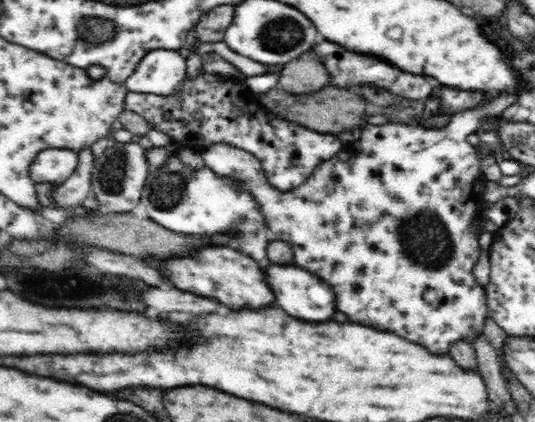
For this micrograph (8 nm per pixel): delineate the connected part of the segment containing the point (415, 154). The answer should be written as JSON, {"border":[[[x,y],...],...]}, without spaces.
{"border":[[[505,90],[503,94],[497,94],[497,97],[493,97],[484,106],[457,112],[444,128],[430,128],[424,125],[393,122],[383,125],[367,123],[361,129],[360,137],[357,141],[352,142],[349,147],[345,146],[341,149],[334,159],[332,158],[319,164],[305,183],[293,188],[291,191],[281,191],[274,188],[268,182],[259,159],[244,149],[236,148],[225,142],[219,142],[203,149],[201,154],[205,165],[209,166],[211,171],[217,175],[239,181],[239,186],[251,193],[251,196],[259,202],[259,208],[261,208],[261,213],[271,231],[272,238],[285,241],[291,246],[294,253],[293,265],[306,269],[331,286],[332,292],[335,294],[336,309],[347,315],[349,323],[357,323],[378,329],[379,331],[394,333],[399,337],[407,339],[407,341],[423,345],[427,351],[431,351],[435,355],[443,355],[443,353],[449,353],[451,343],[457,343],[461,339],[473,344],[473,337],[483,333],[485,321],[487,321],[487,317],[490,315],[487,307],[486,288],[479,281],[475,280],[475,276],[473,276],[475,263],[477,263],[482,250],[479,248],[479,235],[476,235],[473,228],[471,228],[475,220],[478,219],[482,204],[484,203],[483,192],[487,179],[480,170],[478,151],[467,142],[467,135],[476,132],[479,123],[483,119],[489,117],[500,118],[502,111],[511,104],[516,103],[518,99],[519,94],[517,94],[517,90]]]}

